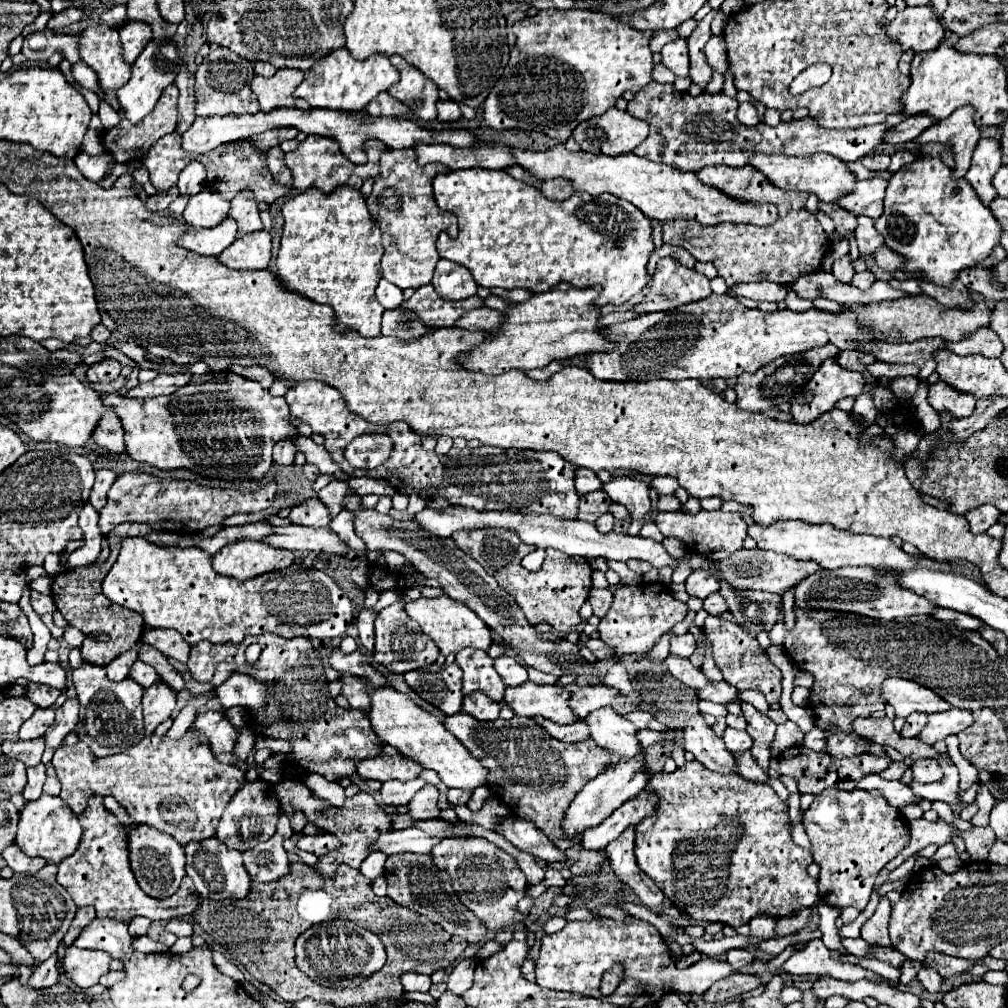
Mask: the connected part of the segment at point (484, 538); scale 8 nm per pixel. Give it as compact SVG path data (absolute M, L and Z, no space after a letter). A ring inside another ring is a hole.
M478 528L478 532L454 532L452 540L470 558L478 560L486 568L486 572L490 572L506 592L510 592L510 596L514 596L530 624L546 622L556 632L572 632L582 622L578 610L586 602L592 588L592 568L586 560L570 558L558 550L546 550L542 568L538 572L530 572L522 568L522 558L536 548L522 544L522 540L514 536L514 532L502 532L502 528ZM500 540L512 546L500 546Z

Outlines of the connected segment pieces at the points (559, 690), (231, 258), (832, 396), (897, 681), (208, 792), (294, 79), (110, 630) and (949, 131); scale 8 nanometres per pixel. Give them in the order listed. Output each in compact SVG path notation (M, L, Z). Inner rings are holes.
M524 682L522 686L506 688L504 702L518 716L542 716L556 724L568 726L580 718L570 712L570 692L562 684L542 686L534 682Z
M262 230L250 236L238 236L222 254L218 254L218 260L228 268L262 270L268 268L270 256L272 256L270 234Z
M826 358L810 378L806 390L790 400L790 414L798 424L812 422L822 412L832 410L840 398L856 398L858 394L862 394L864 384L866 380L860 372L850 372L842 368L836 358Z
M886 678L882 682L880 696L888 706L894 708L896 716L902 718L906 718L912 712L934 714L950 708L950 704L942 700L938 694L934 694L930 688L902 678Z
M150 734L132 748L106 758L94 756L84 742L76 742L74 746L58 748L52 766L62 784L60 798L74 814L84 812L92 794L110 794L126 808L134 822L154 826L176 838L182 846L190 840L200 842L214 836L228 800L246 780L244 770L220 764L210 752L208 742L194 734L184 734L180 740Z
M282 68L272 78L254 76L250 82L250 90L256 94L262 110L272 110L280 106L296 106L296 108L310 110L310 106L300 106L304 102L302 100L298 102L298 98L294 98L294 90L300 82L302 82L300 70Z
M108 536L108 540L110 540L110 558L104 564L64 570L64 572L56 574L52 580L52 598L54 598L56 608L62 612L62 616L66 618L66 622L70 626L78 628L84 634L84 642L80 646L82 658L84 658L84 662L90 662L96 666L106 666L110 660L114 660L122 652L134 648L140 642L142 632L144 632L144 620L136 612L130 612L118 604L112 604L110 600L106 600L106 596L102 596L100 584L102 584L104 576L108 574L108 570L112 568L114 560L118 556L118 550L120 550L120 538ZM96 632L106 634L108 642L96 640L92 636Z
M962 106L954 110L946 120L932 124L916 138L918 144L942 142L952 148L954 160L956 160L954 178L966 176L966 170L970 168L972 150L978 140L980 140L980 130L974 124L974 108L970 106Z

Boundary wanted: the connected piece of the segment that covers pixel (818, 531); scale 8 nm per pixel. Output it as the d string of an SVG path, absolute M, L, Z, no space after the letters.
M786 520L776 522L772 526L760 526L752 524L748 528L748 536L758 542L758 548L772 550L778 554L794 556L796 560L814 560L826 570L836 570L844 566L870 566L870 568L886 568L886 570L910 570L910 568L930 568L938 572L954 572L960 576L970 576L972 580L978 580L984 588L984 580L970 562L966 560L954 560L954 562L938 562L930 560L926 556L912 556L906 554L902 548L898 548L890 538L876 538L868 534L852 534L848 530L838 530L832 524L808 524L804 520Z

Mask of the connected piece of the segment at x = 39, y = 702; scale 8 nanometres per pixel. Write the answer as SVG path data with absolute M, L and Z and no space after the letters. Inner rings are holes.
M30 682L26 688L28 688L28 698L30 698L36 706L40 706L40 708L52 706L52 704L56 702L56 698L60 696L58 688L50 688L48 684L44 686L44 684L34 684L34 682Z

